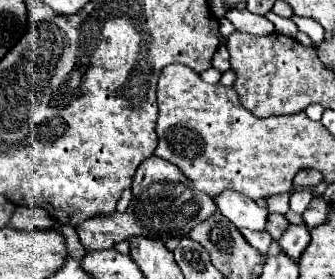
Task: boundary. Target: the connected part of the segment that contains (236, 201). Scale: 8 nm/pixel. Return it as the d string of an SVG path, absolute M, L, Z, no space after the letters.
M226 190L214 196L214 204L236 228L250 228L250 230L264 230L266 226L266 208L256 206L254 200L246 198L240 192Z

